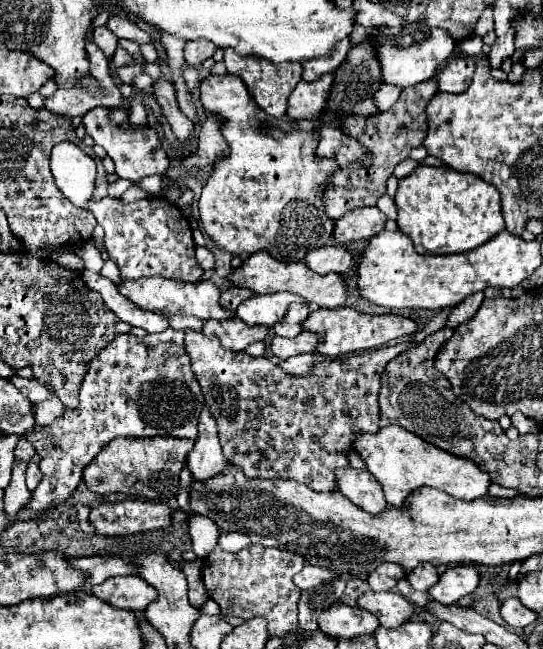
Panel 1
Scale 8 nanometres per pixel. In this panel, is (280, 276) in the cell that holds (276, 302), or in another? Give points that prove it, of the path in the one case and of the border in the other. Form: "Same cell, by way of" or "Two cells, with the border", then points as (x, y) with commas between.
Two cells, with the border (255, 294), (265, 295), (268, 293), (286, 292), (301, 297), (305, 302)

